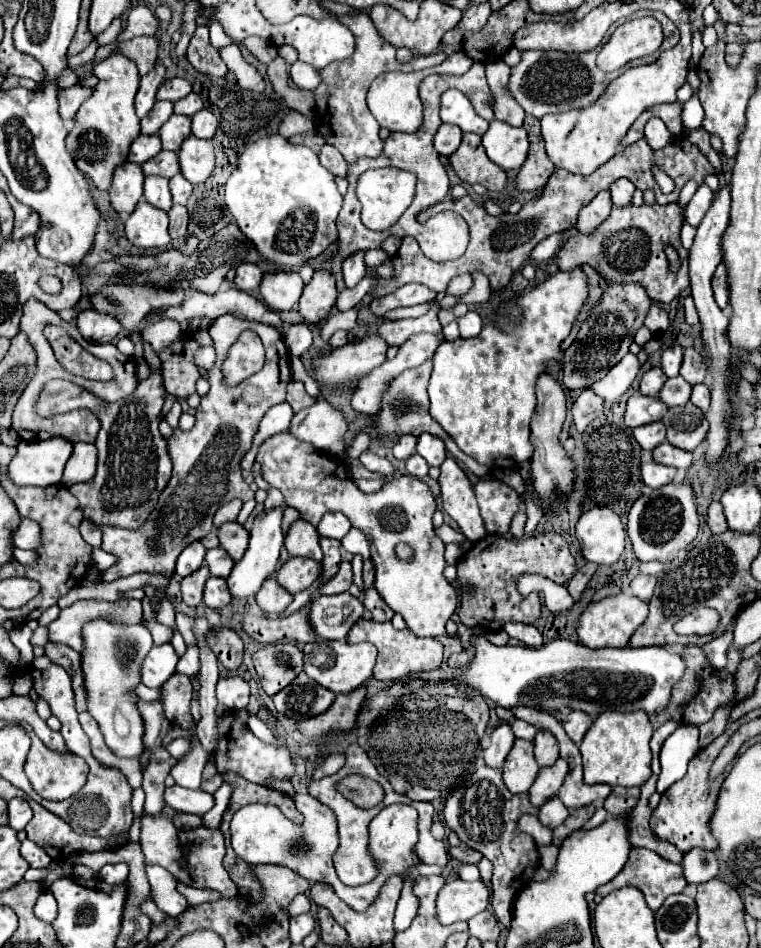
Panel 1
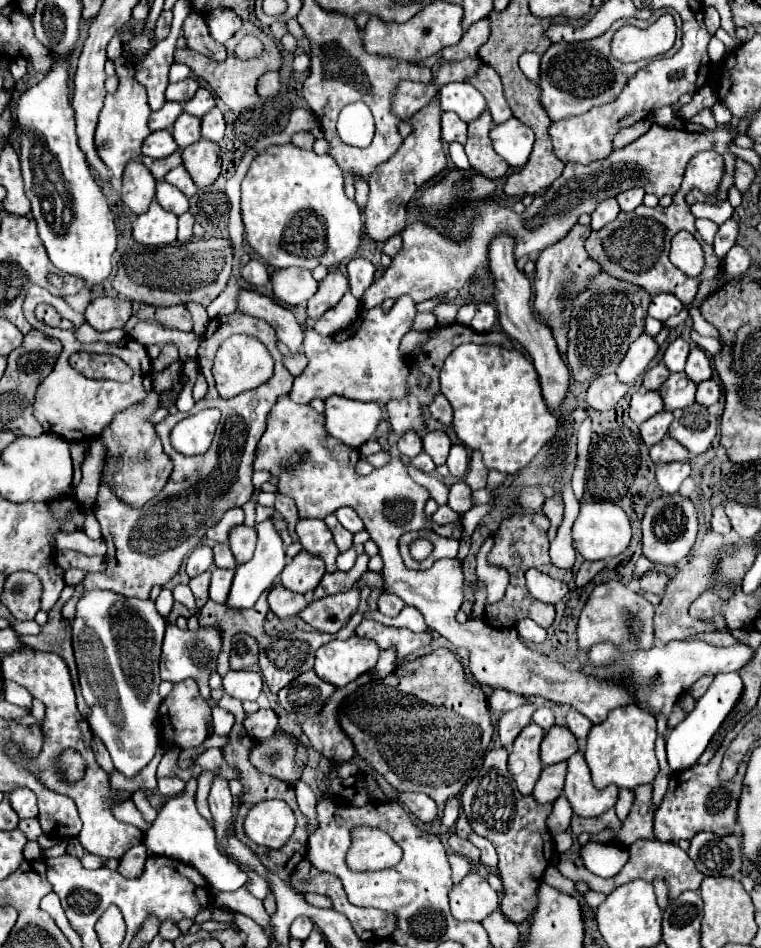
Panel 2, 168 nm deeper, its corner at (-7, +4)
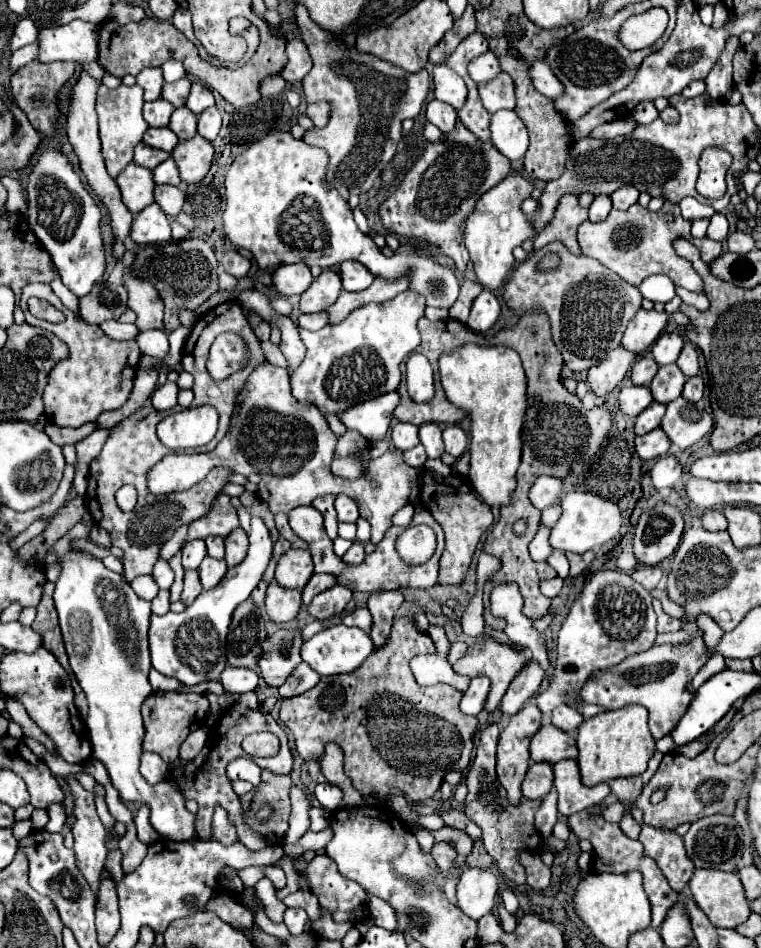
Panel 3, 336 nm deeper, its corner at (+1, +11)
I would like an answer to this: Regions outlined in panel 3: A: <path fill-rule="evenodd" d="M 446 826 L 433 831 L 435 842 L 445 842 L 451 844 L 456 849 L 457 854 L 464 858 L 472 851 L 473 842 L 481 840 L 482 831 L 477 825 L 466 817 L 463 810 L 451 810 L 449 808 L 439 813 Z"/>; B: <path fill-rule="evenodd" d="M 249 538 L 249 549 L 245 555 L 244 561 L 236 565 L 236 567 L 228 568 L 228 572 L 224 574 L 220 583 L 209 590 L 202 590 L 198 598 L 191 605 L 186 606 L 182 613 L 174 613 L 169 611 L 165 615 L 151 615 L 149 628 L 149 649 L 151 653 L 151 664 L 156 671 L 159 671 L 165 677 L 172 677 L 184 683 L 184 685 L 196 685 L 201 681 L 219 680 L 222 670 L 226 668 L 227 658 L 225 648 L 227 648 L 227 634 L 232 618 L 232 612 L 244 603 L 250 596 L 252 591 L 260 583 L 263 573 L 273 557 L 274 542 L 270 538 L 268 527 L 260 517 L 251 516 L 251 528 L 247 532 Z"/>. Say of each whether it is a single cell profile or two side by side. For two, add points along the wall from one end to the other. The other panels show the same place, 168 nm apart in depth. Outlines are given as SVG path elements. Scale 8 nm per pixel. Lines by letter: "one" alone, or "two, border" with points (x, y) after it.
A: two, border (446, 826), (453, 826), (463, 830), (473, 841)
B: one

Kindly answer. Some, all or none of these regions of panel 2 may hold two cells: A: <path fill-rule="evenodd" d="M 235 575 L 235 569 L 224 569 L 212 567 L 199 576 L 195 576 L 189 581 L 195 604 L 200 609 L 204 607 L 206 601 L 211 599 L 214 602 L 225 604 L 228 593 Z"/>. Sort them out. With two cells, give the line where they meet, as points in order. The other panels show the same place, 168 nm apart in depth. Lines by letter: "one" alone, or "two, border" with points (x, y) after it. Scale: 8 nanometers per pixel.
A: two, border (211, 570), (208, 586), (209, 598)

